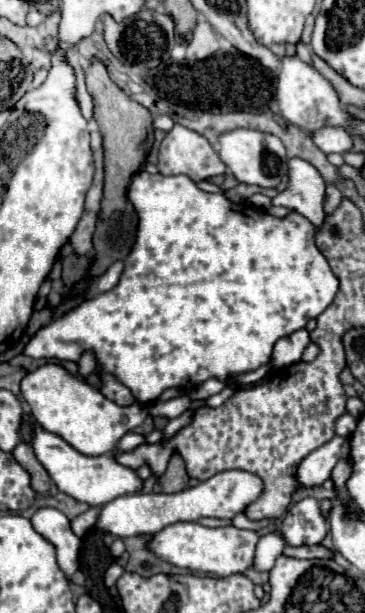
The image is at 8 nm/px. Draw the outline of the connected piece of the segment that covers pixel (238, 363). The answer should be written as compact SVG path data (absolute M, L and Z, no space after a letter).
M146 170L138 172L132 178L130 188L128 188L128 200L134 204L140 222L138 222L136 242L134 242L132 252L126 258L126 270L124 270L120 282L112 290L108 290L104 294L98 294L92 300L84 300L78 308L70 310L66 316L50 322L42 330L38 330L38 334L24 348L26 356L78 362L82 352L94 350L96 360L102 364L104 372L116 374L116 378L124 386L128 386L132 390L132 394L136 396L138 402L150 404L150 402L158 400L158 396L166 388L174 388L174 386L176 388L186 388L186 386L202 384L204 380L214 378L214 376L218 380L226 382L228 376L236 376L236 374L242 374L242 372L252 372L252 370L258 370L260 366L270 364L272 362L272 348L274 348L274 344L282 336L288 336L288 334L304 328L308 320L312 320L318 314L322 314L332 304L334 296L338 292L339 280L336 280L336 276L332 274L326 258L322 256L322 252L314 244L314 226L304 216L300 216L298 212L290 212L284 220L280 220L280 218L274 218L274 216L270 216L266 212L260 212L258 208L234 204L224 194L204 192L204 190L200 190L196 186L196 182L192 182L184 174L162 176L162 174L148 174Z

